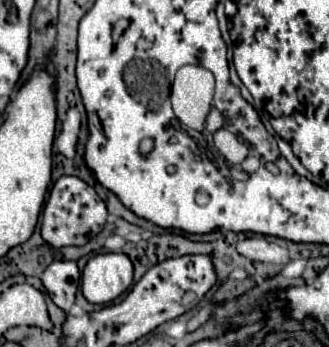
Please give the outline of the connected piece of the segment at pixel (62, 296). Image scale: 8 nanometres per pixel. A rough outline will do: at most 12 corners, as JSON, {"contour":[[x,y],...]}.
{"contour":[[53,261],[41,275],[49,297],[69,311],[75,303],[75,261]]}

